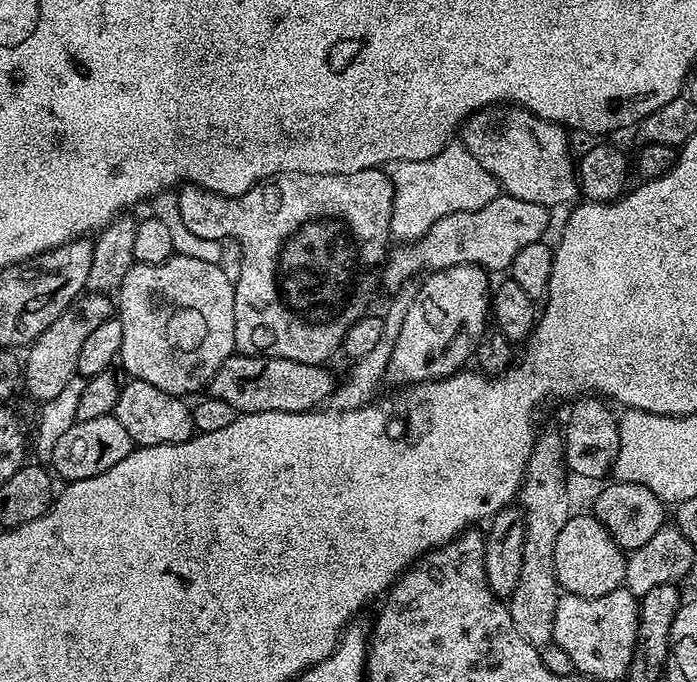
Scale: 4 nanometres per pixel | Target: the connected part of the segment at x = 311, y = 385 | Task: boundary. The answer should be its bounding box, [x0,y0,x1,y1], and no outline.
[207,354,338,413]

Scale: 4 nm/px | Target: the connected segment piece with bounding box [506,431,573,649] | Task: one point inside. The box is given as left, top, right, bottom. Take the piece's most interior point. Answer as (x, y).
(543, 497)

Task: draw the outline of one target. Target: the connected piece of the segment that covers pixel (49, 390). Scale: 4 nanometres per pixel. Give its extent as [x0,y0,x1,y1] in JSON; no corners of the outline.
[22,294,114,402]

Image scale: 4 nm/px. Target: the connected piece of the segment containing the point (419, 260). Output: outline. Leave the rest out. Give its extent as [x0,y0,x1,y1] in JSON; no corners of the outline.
[386,194,549,282]

